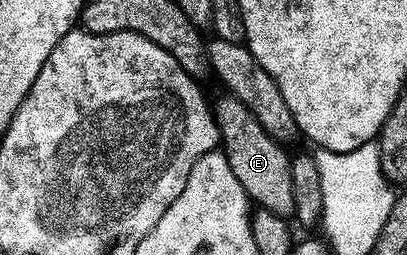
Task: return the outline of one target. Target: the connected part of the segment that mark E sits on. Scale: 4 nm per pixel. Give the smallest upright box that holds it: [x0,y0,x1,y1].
[212,94,293,218]

